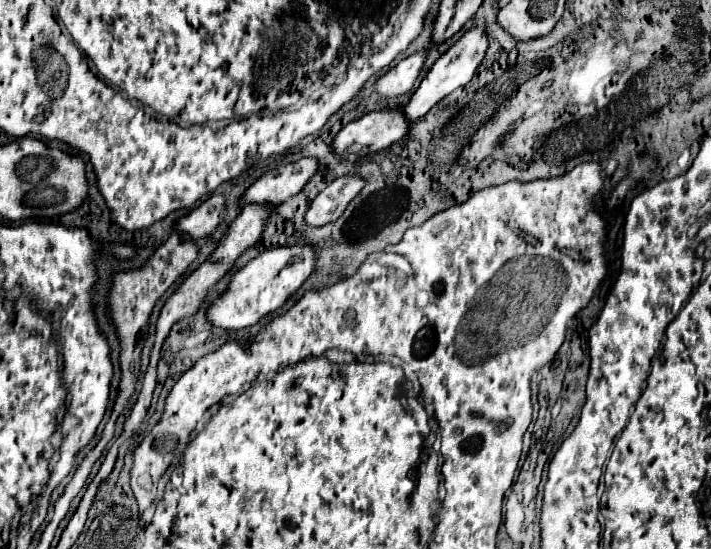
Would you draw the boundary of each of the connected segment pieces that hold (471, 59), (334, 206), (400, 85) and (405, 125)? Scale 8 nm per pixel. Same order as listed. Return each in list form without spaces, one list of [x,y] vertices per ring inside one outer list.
[[[475,25],[475,27],[467,29],[467,33],[463,33],[461,39],[459,39],[453,47],[449,47],[449,49],[435,61],[435,65],[429,69],[429,73],[423,77],[421,85],[419,85],[417,91],[413,93],[411,101],[405,105],[405,111],[407,111],[407,117],[411,119],[411,123],[415,123],[421,115],[425,115],[435,103],[439,103],[439,101],[441,101],[443,97],[447,97],[451,91],[455,91],[455,89],[467,85],[467,83],[473,79],[473,75],[475,75],[479,63],[483,61],[487,47],[489,47],[489,39],[487,39],[487,35],[485,35],[483,25]]]
[[[361,173],[343,175],[333,179],[311,203],[305,221],[309,225],[325,225],[337,221],[347,205],[361,193],[365,187],[365,177]]]
[[[425,47],[421,51],[415,51],[413,55],[399,61],[395,67],[391,67],[375,85],[373,93],[377,99],[381,97],[399,97],[403,93],[409,93],[429,57],[431,47]]]
[[[403,103],[393,109],[379,109],[363,115],[357,121],[345,125],[333,141],[335,153],[345,155],[351,161],[387,149],[395,141],[403,139],[409,131],[409,119],[405,117]]]

